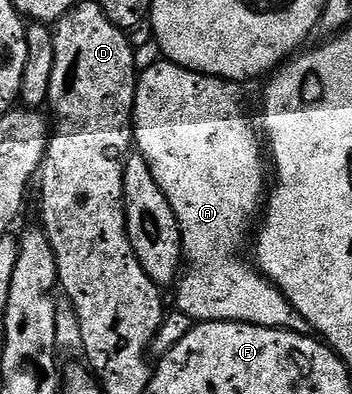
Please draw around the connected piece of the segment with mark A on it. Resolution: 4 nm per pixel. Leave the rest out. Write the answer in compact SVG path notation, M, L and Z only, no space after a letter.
M167 60L159 61L139 71L136 101L132 104L132 129L135 149L146 160L146 164L150 164L150 173L154 175L158 188L162 188L162 196L166 196L166 200L170 200L170 208L174 208L174 216L180 225L180 239L184 241L184 256L187 265L192 265L189 270L187 267L175 287L175 309L190 316L196 324L245 322L308 334L308 322L297 310L292 309L284 293L269 278L265 278L249 259L248 262L244 259L244 241L247 238L249 241L266 198L266 158L260 155L262 138L257 127L248 123L248 114L239 96L223 78L199 74Z

